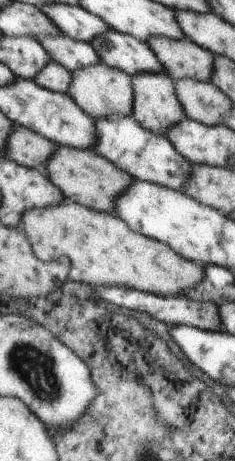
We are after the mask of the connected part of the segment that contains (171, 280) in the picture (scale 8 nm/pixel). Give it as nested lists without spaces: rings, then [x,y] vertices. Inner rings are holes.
[[[68,198],[60,206],[28,210],[24,214],[23,229],[30,237],[36,254],[44,262],[54,262],[65,257],[72,259],[73,281],[94,286],[126,286],[126,288],[140,289],[140,292],[156,293],[156,296],[180,296],[185,292],[195,291],[207,278],[204,265],[186,260],[169,245],[144,236],[143,233],[137,233],[120,215],[98,212]]]

